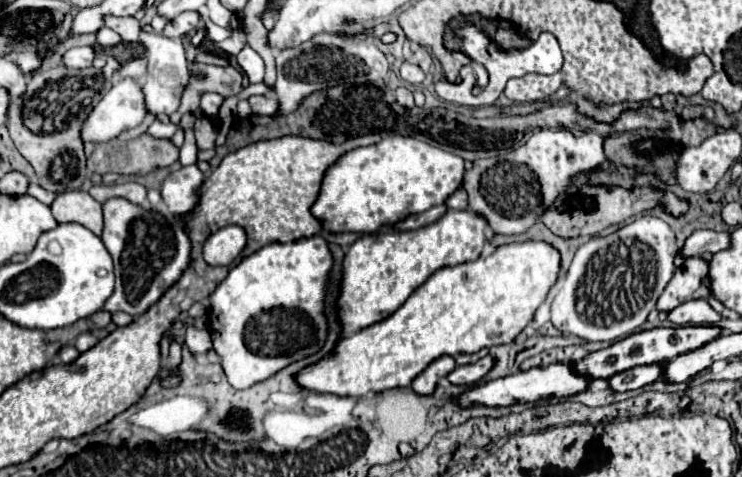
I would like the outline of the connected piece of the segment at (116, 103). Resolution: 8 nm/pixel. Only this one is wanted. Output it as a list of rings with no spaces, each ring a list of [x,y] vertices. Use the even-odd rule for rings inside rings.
[[[120,79],[100,99],[100,103],[94,107],[94,111],[90,111],[90,115],[86,117],[86,123],[82,123],[82,141],[84,143],[88,143],[88,141],[106,143],[110,139],[116,139],[122,131],[140,125],[144,115],[146,115],[146,107],[144,107],[144,95],[142,95],[140,85],[134,83],[132,79]]]

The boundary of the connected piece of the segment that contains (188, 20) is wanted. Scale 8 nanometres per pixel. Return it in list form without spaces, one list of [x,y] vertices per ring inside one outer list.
[[[184,11],[182,15],[178,15],[176,19],[168,21],[168,25],[164,27],[164,35],[166,37],[184,37],[188,35],[192,29],[196,29],[200,23],[200,13],[198,11]]]

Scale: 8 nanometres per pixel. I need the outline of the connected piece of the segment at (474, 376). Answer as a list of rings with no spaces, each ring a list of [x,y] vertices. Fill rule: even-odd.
[[[486,355],[474,365],[458,365],[448,375],[448,381],[454,385],[476,385],[488,371],[492,371],[492,367],[494,367],[494,357]]]

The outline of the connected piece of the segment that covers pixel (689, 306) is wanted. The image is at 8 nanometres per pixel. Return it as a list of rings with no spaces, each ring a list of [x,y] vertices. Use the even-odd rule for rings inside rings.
[[[694,299],[680,303],[674,311],[668,313],[668,319],[674,325],[716,325],[722,317],[716,313],[706,299]]]

